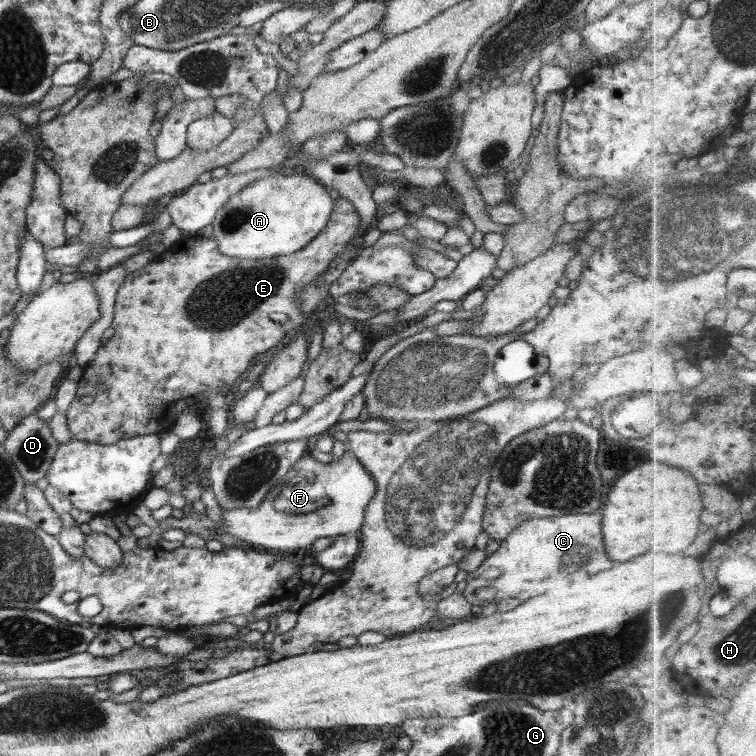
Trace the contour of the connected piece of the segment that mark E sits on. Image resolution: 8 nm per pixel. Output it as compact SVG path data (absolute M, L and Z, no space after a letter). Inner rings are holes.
M340 195L336 200L336 205L333 205L333 207L334 210L330 215L330 220L318 233L318 236L315 236L304 248L288 256L254 260L246 260L244 258L235 259L230 256L224 256L218 251L218 241L216 241L216 237L214 237L213 234L208 238L203 235L190 234L188 236L182 236L177 242L166 248L164 252L158 252L155 260L150 261L144 268L134 270L132 274L127 274L115 299L113 309L114 317L111 323L111 328L114 329L114 336L112 336L111 340L109 339L106 344L100 346L100 349L96 352L95 360L90 360L90 366L86 366L86 368L83 369L82 376L77 382L75 402L67 411L66 422L71 438L101 445L114 444L122 439L134 438L135 436L146 434L158 434L163 431L166 432L166 430L172 428L178 416L188 408L191 408L191 410L201 418L201 414L203 414L203 397L207 396L210 389L224 387L228 391L232 390L236 383L245 377L248 368L250 368L250 360L252 360L256 354L262 354L262 352L273 349L285 338L288 332L301 326L306 316L304 316L301 308L299 308L299 296L297 295L304 290L307 285L310 285L314 280L320 278L321 274L326 272L330 267L331 262L340 255L340 252L346 250L346 246L350 244L350 240L357 238L356 234L358 234L358 230L360 230L361 219L354 205L352 205L346 197ZM272 313L286 314L288 321L274 322L274 320L270 318L270 314ZM99 383L103 383L105 387L98 389L97 386ZM84 396L91 396L94 399L92 400L92 404L82 404L82 398L84 398Z

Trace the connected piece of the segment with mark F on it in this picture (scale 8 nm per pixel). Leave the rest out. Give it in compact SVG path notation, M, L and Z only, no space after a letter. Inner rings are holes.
M344 453L340 459L337 459L336 457L332 457L332 461L330 463L322 463L319 462L318 460L314 459L312 454L306 454L302 458L299 458L298 461L296 461L292 467L290 467L290 470L281 478L281 480L272 488L270 489L270 492L266 494L264 500L260 502L258 505L258 508L224 508L222 506L222 524L216 524L214 520L210 520L208 518L208 514L203 513L203 514L197 514L194 511L188 512L184 514L183 518L178 519L173 516L169 516L168 518L158 522L157 526L157 532L164 532L166 530L170 530L170 528L181 528L184 530L186 536L188 533L196 533L200 535L206 542L211 541L211 540L218 540L213 538L212 536L215 536L217 531L221 531L222 534L228 533L228 534L233 534L236 536L236 538L248 543L250 546L252 546L252 549L256 546L256 548L264 548L264 550L267 551L272 551L272 552L279 552L279 553L294 553L298 549L305 549L305 548L310 548L311 545L319 538L324 538L326 536L338 536L338 535L350 535L350 534L355 534L358 535L358 532L364 524L364 512L366 512L366 506L368 506L368 503L372 498L374 498L374 494L376 492L376 483L374 480L372 480L372 477L366 470L363 470L363 467L361 464L358 462L358 459L350 454L350 453Z

